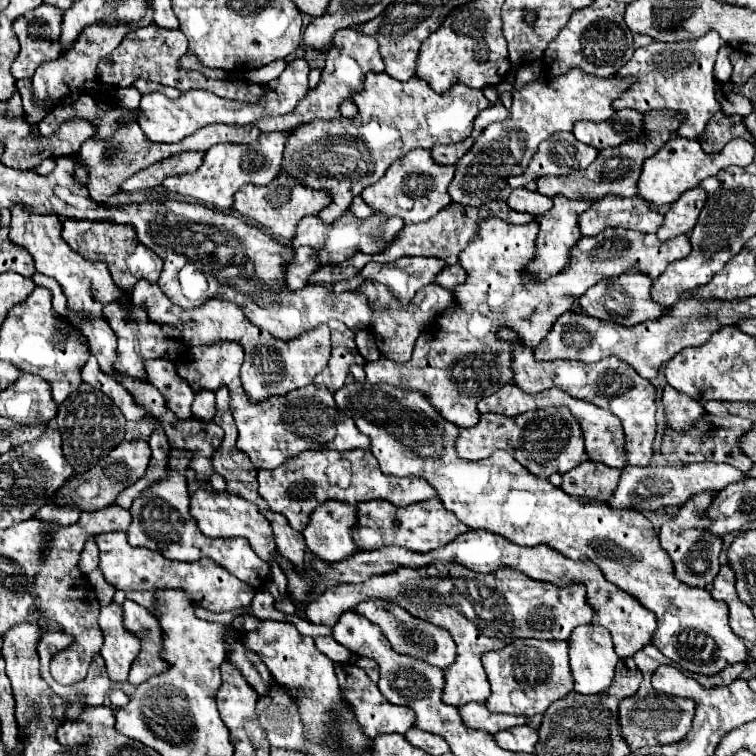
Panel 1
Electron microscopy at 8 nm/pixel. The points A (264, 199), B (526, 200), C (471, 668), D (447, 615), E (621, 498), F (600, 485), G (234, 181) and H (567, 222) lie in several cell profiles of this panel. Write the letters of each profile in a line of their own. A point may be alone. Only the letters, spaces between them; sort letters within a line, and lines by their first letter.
A
B
C D
E
F
G
H

